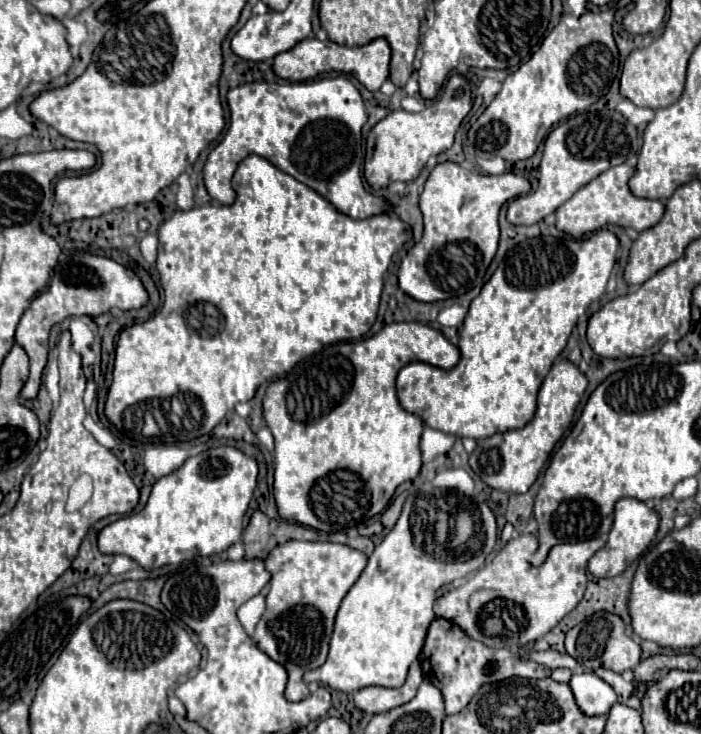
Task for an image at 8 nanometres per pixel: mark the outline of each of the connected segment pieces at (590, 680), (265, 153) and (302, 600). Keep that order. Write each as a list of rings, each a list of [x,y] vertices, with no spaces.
[[[594,673],[572,675],[570,689],[572,689],[574,699],[576,699],[578,707],[582,709],[582,713],[586,713],[590,717],[606,715],[618,699],[614,689]]]
[[[346,75],[306,83],[244,83],[228,91],[228,107],[230,127],[204,165],[204,183],[212,199],[222,205],[234,203],[236,193],[230,187],[230,179],[244,157],[256,154],[326,197],[340,213],[352,219],[388,211],[388,203],[382,197],[374,197],[362,187],[362,125],[366,123],[366,109],[360,91]]]
[[[286,541],[276,545],[264,559],[272,579],[266,595],[266,611],[256,625],[252,639],[260,651],[288,671],[288,701],[302,701],[310,695],[302,675],[326,661],[336,611],[348,589],[364,571],[366,561],[368,557],[362,551],[348,545],[308,541]]]

